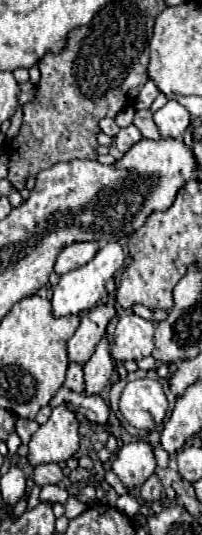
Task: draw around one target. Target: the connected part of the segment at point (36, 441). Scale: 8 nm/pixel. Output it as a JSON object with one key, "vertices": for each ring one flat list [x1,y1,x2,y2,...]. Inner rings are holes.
{"vertices":[[65,404,53,408,49,422,39,426,39,430,29,440,29,464,61,464,75,456,75,452,79,450,77,428,77,418]]}

